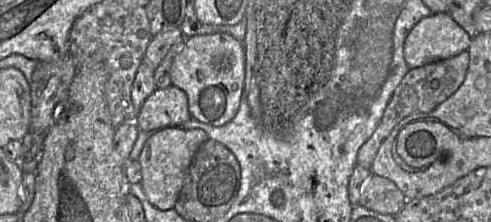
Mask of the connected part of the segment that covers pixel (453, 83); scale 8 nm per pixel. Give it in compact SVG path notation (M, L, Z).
M464 51L454 57L410 69L394 91L376 130L361 146L357 156L357 165L371 168L382 142L398 123L414 113L429 113L451 97L465 80L469 58L469 52Z

